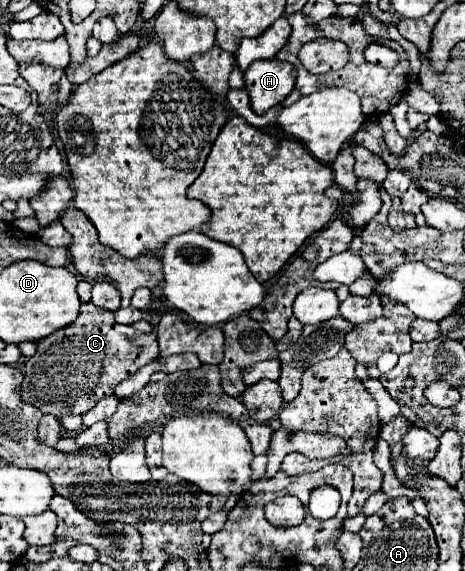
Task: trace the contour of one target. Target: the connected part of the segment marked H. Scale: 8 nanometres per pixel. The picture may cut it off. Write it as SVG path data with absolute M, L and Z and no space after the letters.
M258 60L244 72L244 86L256 114L278 106L294 88L296 68L280 60Z

